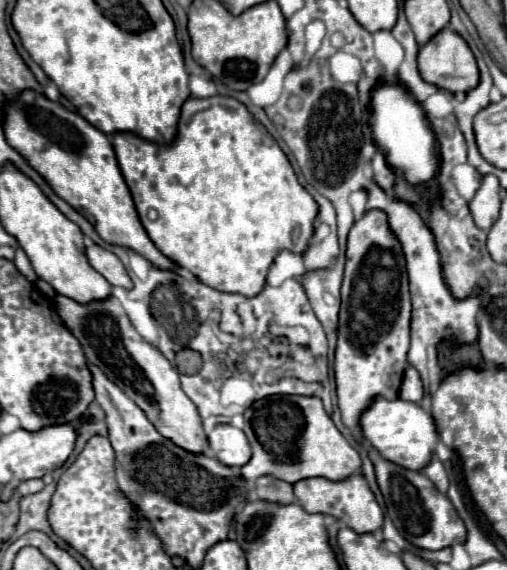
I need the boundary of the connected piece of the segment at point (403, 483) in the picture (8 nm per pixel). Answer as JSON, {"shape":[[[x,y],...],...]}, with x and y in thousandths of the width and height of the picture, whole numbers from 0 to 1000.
{"shape":[[[728,789],[728,800],[740,814],[740,832],[744,832],[744,846],[755,863],[755,874],[759,874],[763,902],[775,912],[787,937],[807,954],[815,954],[819,961],[834,961],[834,965],[874,965],[897,954],[917,954],[921,930],[901,895],[893,891],[886,874],[870,867],[834,828],[803,825],[775,811],[763,811],[740,789]]]}

